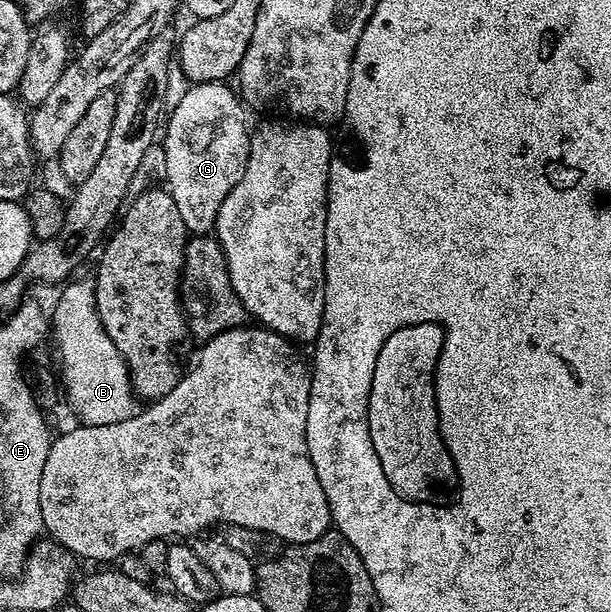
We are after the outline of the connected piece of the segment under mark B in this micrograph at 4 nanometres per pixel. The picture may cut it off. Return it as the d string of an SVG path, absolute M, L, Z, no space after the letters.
M70 280L64 286L65 290L57 297L57 306L51 309L51 337L57 340L55 352L60 357L66 358L70 365L63 371L63 379L60 384L65 388L69 396L69 405L81 416L80 420L87 425L106 425L107 423L119 423L123 419L132 417L138 412L139 403L135 396L133 383L130 380L129 368L117 349L115 343L107 335L103 323L97 314L97 295L94 282Z

